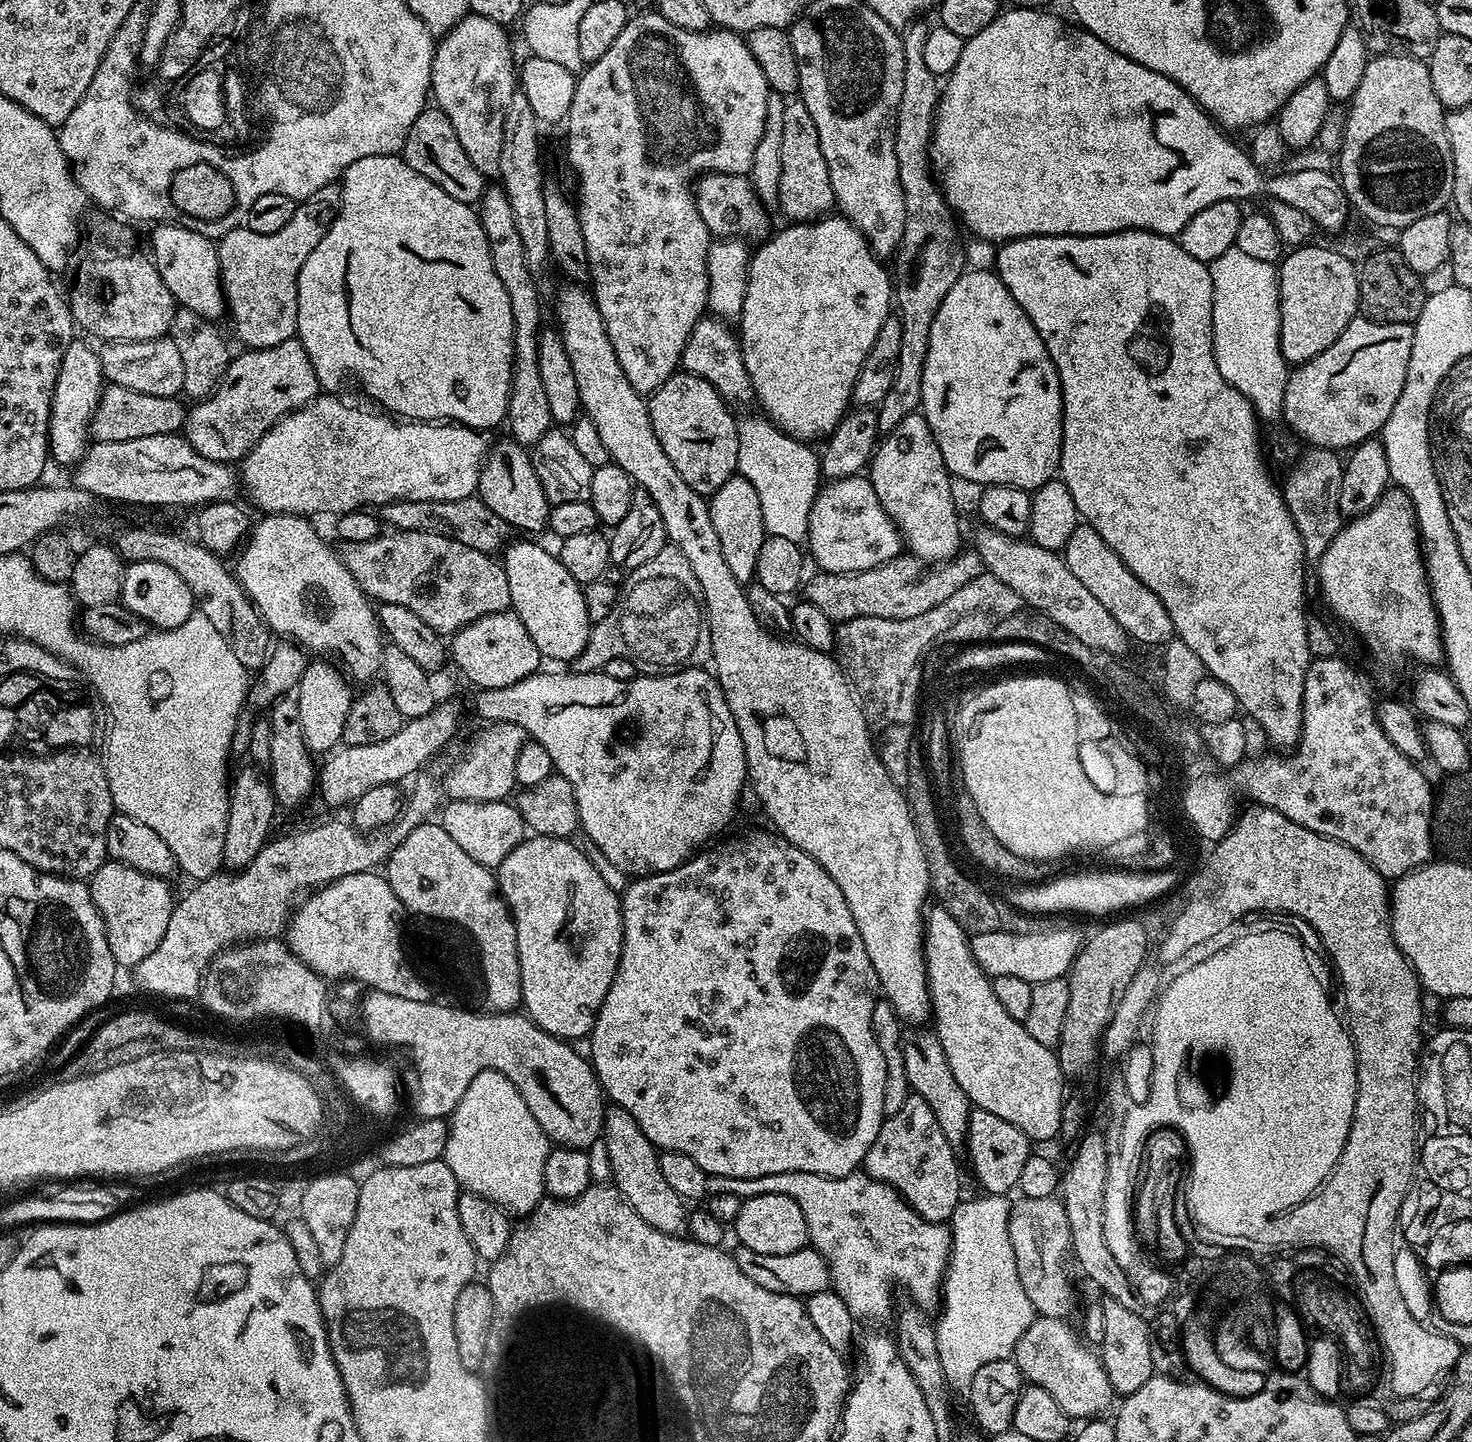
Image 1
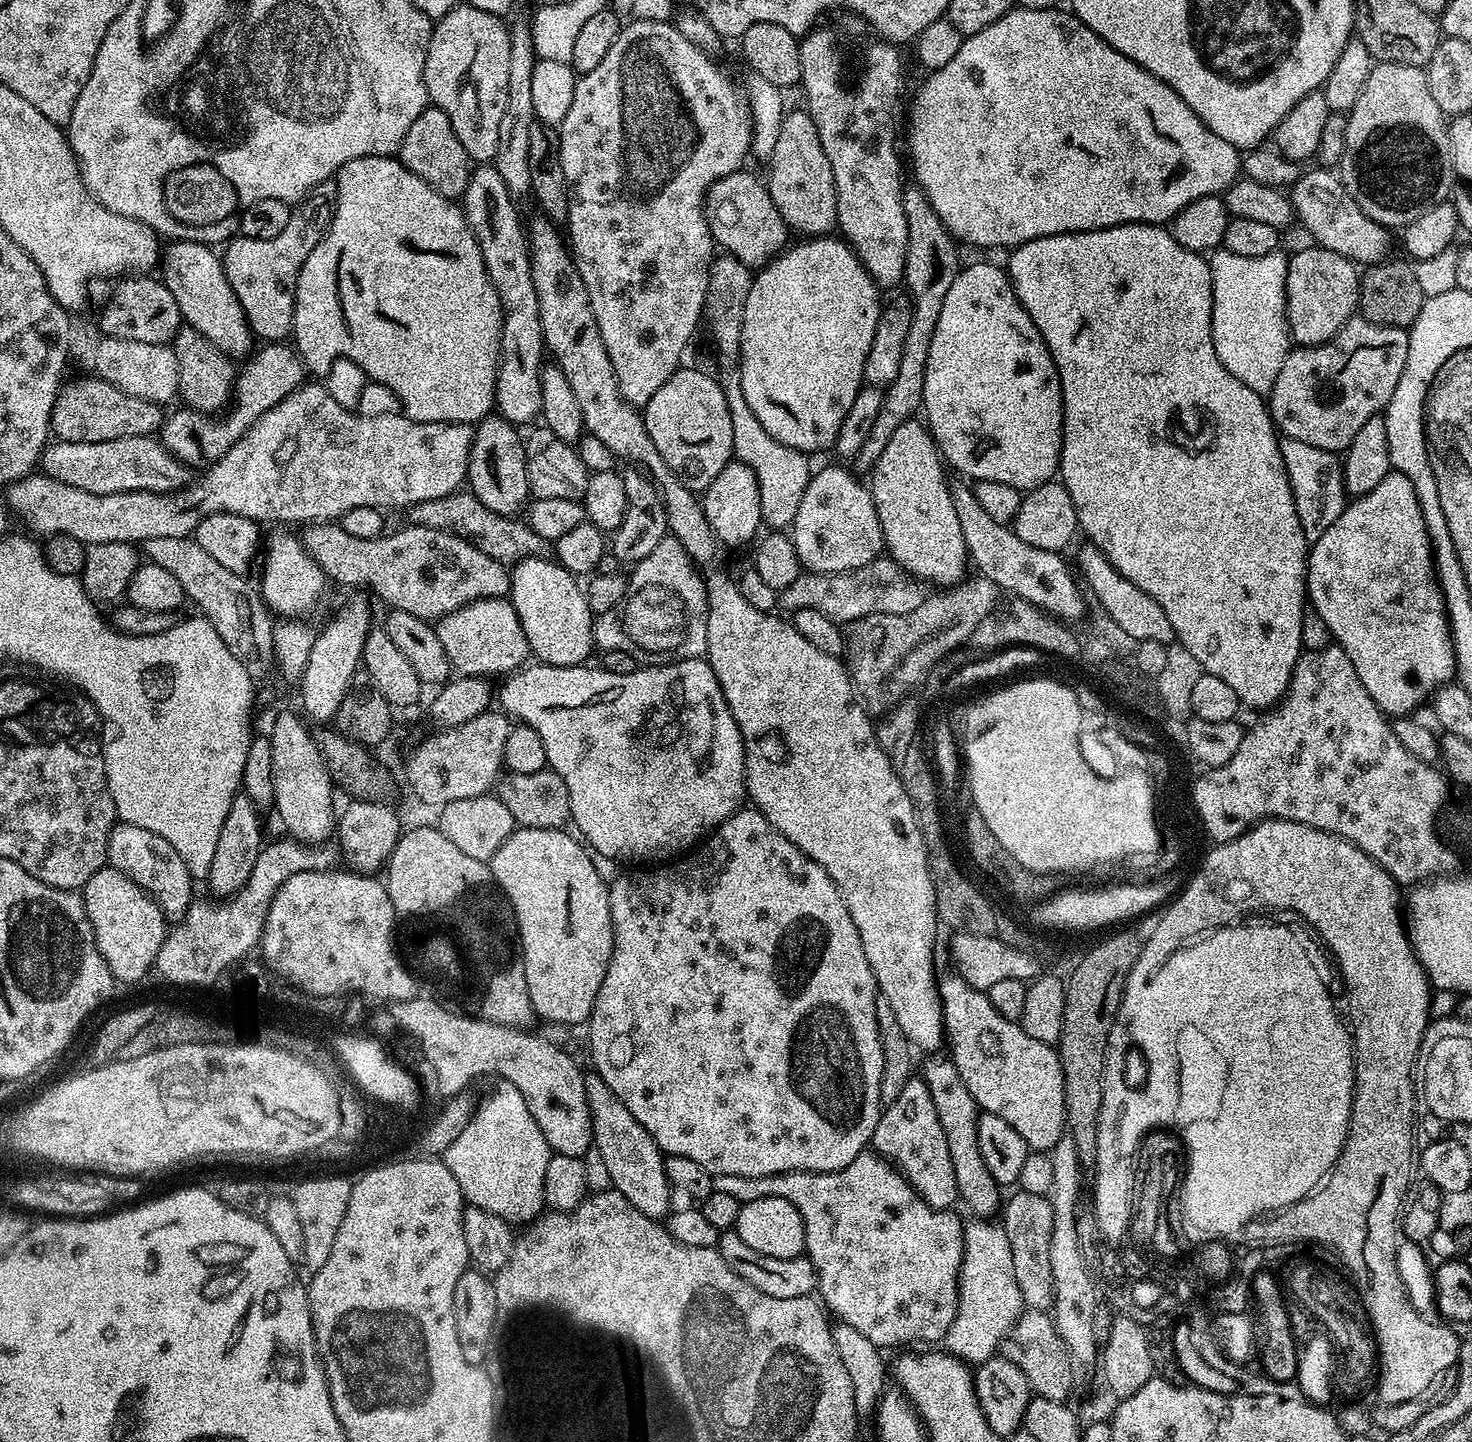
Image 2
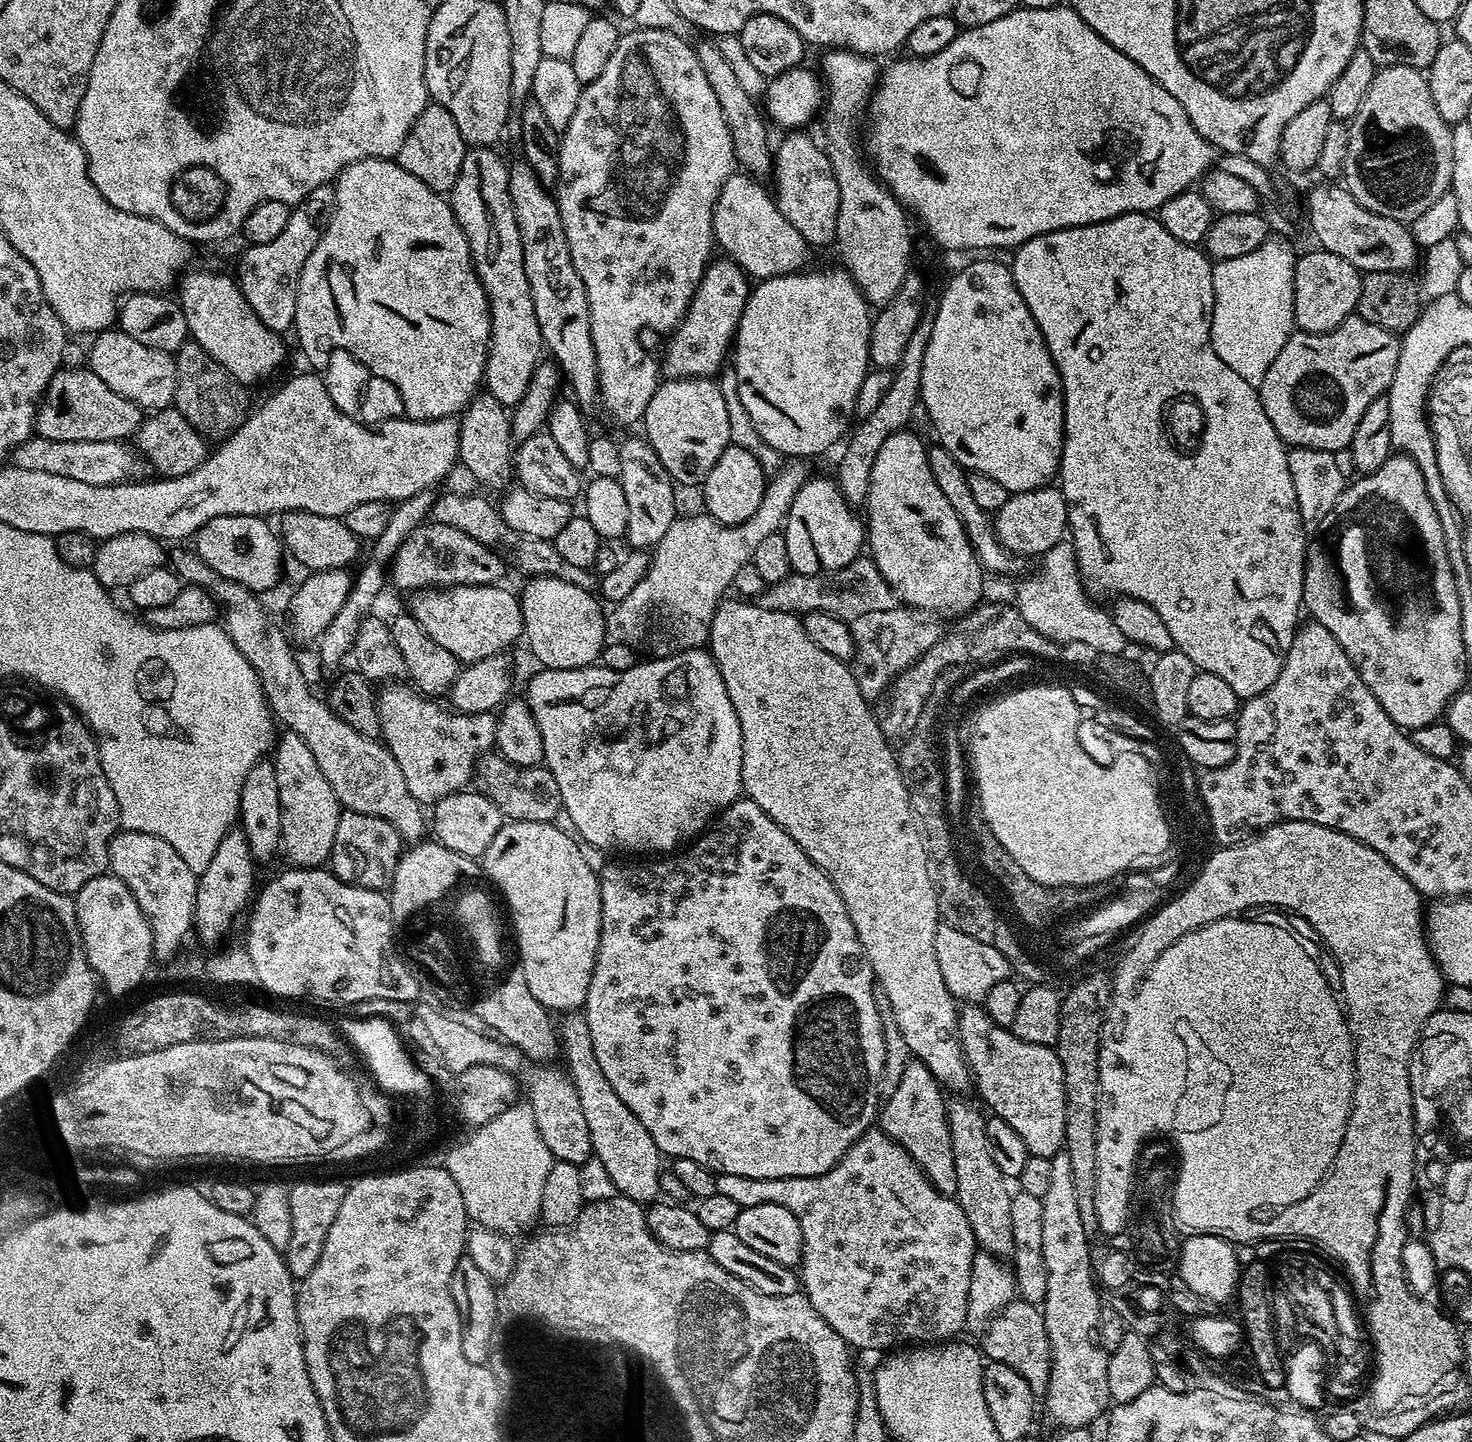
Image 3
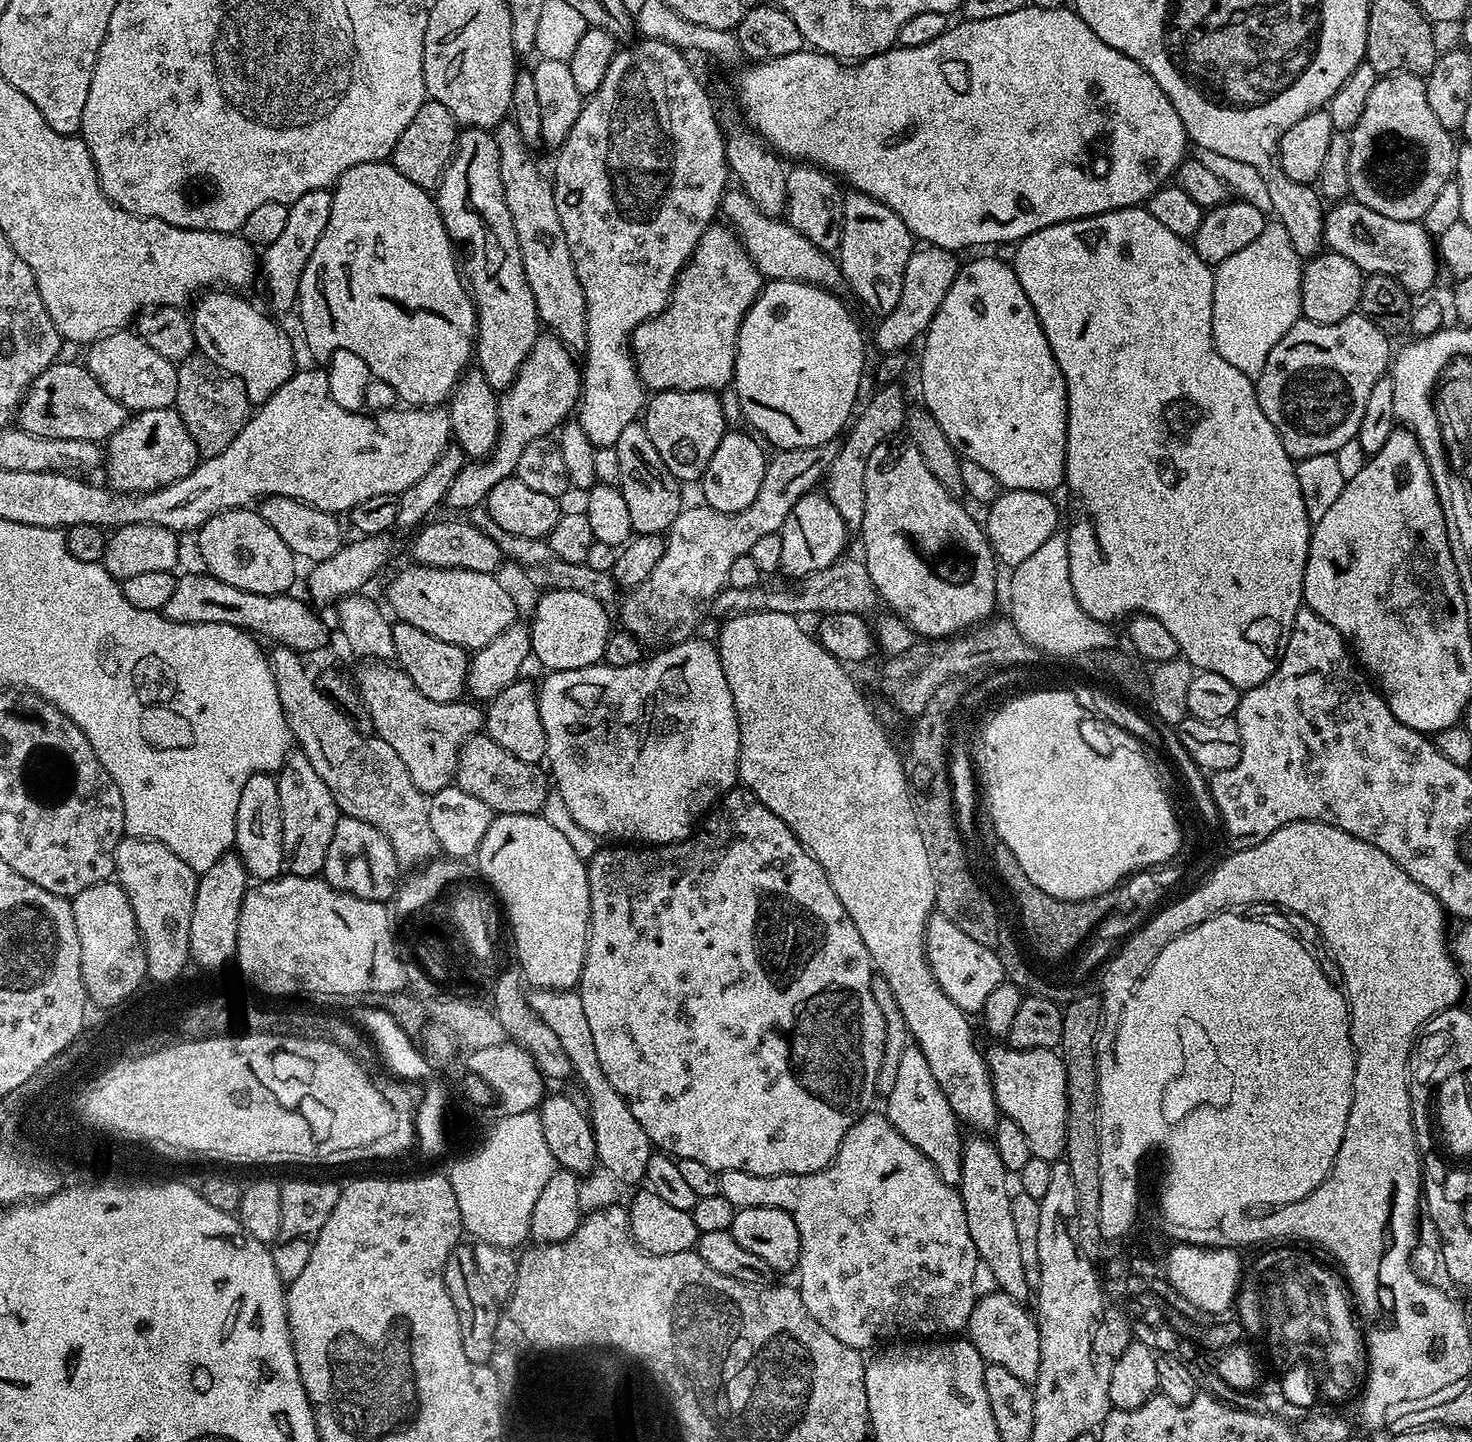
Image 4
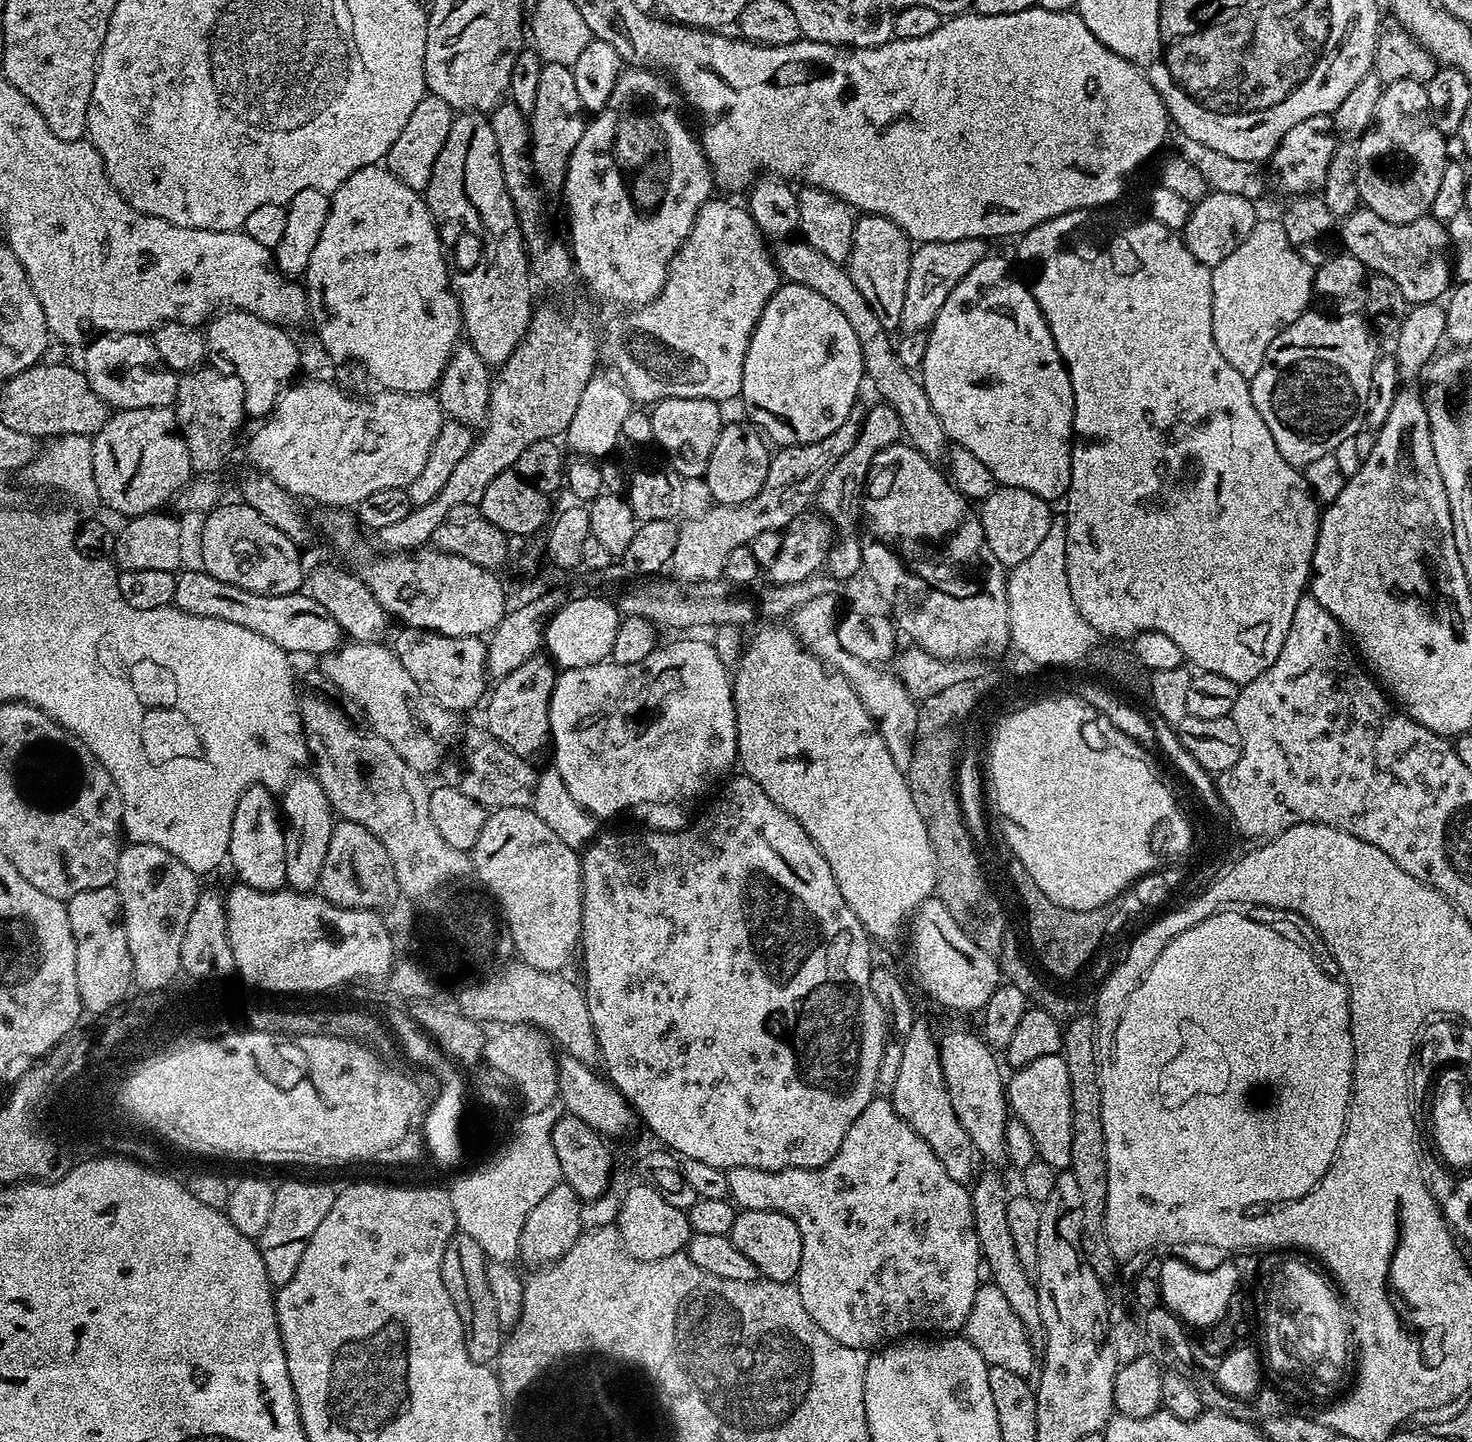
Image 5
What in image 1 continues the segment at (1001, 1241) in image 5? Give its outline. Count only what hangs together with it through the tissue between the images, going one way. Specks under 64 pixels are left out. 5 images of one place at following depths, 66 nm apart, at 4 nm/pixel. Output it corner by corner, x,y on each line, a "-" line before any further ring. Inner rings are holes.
912,1026
904,1033
902,1042
902,1058
906,1066
906,1078
909,1089
915,1095
926,1098
930,1111
938,1122
942,1134
946,1134
946,1142
960,1150
965,1147
970,1126
970,1114
974,1105
966,1098
966,1090
958,1086
954,1074
950,1070
950,1062
946,1062
946,1054
942,1054
942,1042
936,1037
935,1031
924,1026

